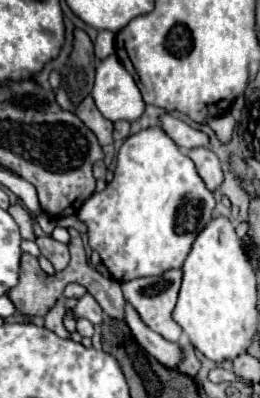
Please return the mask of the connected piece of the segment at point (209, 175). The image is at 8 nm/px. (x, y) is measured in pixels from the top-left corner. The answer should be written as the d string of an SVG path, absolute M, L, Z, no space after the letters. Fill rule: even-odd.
M206 147L190 149L190 151L186 151L186 155L194 161L200 177L206 183L206 187L210 191L216 191L222 185L222 181L224 181L224 171L222 171L220 159L210 149L206 149Z

